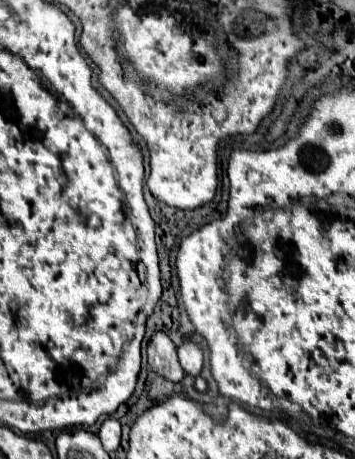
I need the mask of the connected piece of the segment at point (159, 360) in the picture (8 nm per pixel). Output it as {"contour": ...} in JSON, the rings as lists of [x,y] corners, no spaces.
{"contour":[[[156,331],[148,343],[148,365],[154,373],[168,381],[182,381],[184,371],[176,359],[176,345],[162,331]]]}

